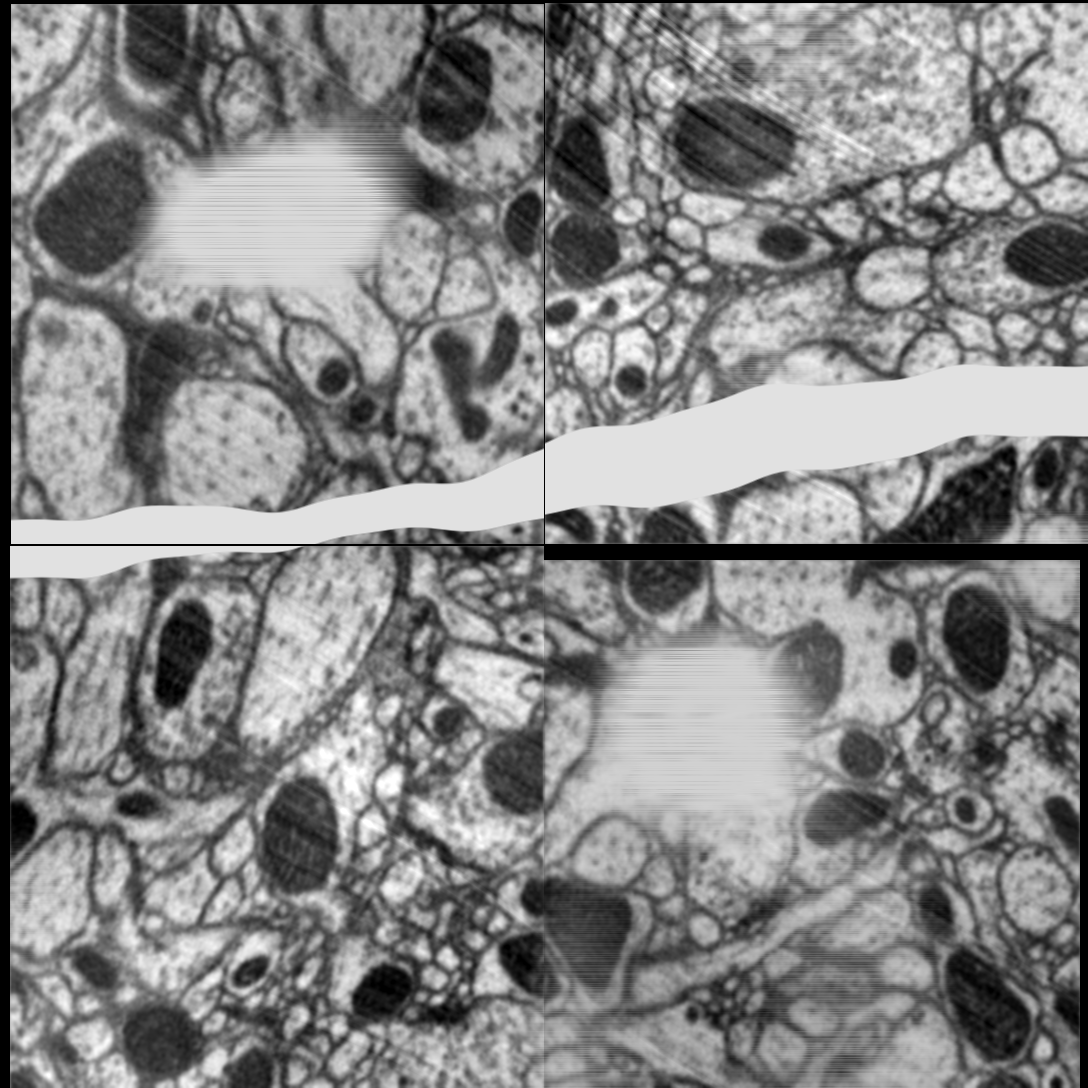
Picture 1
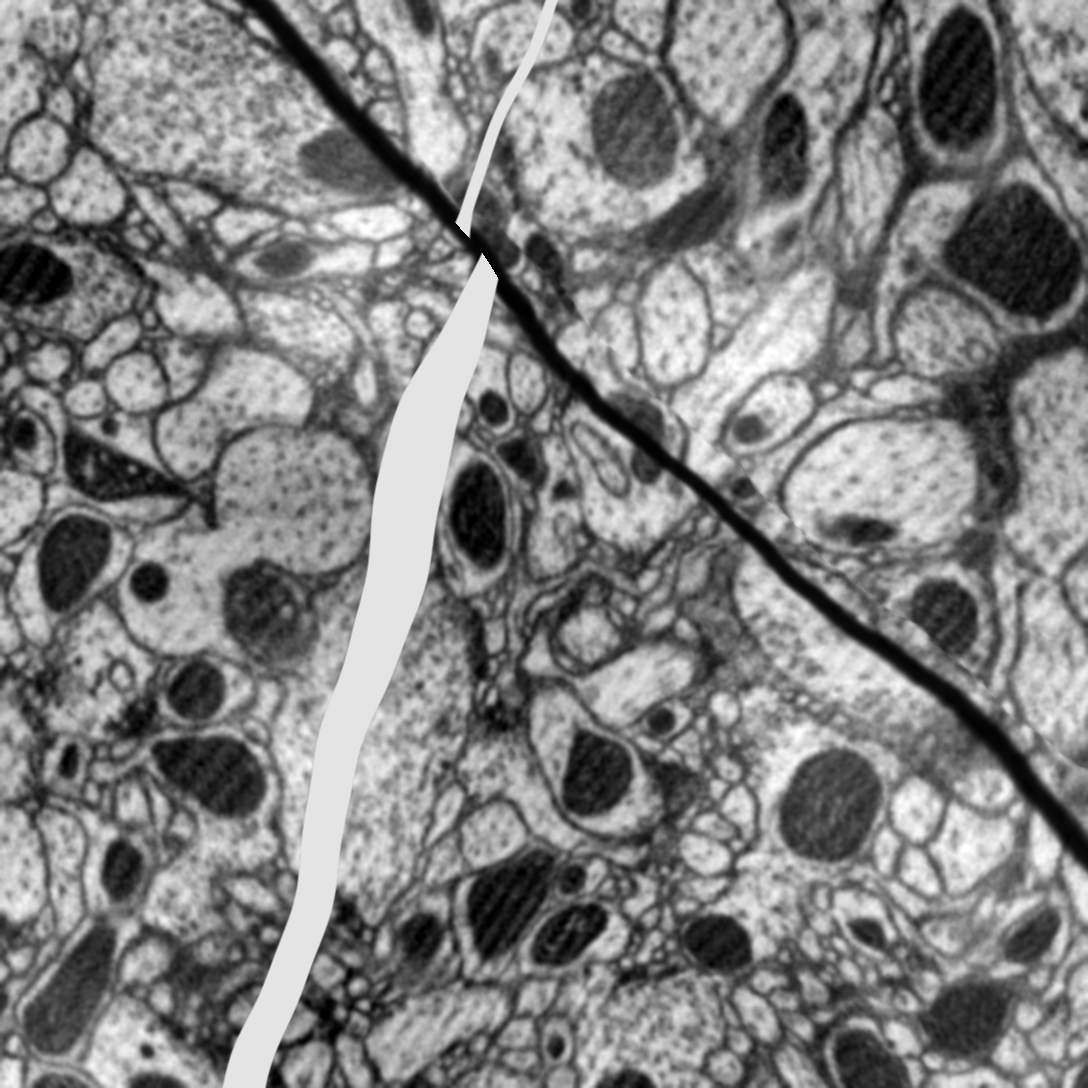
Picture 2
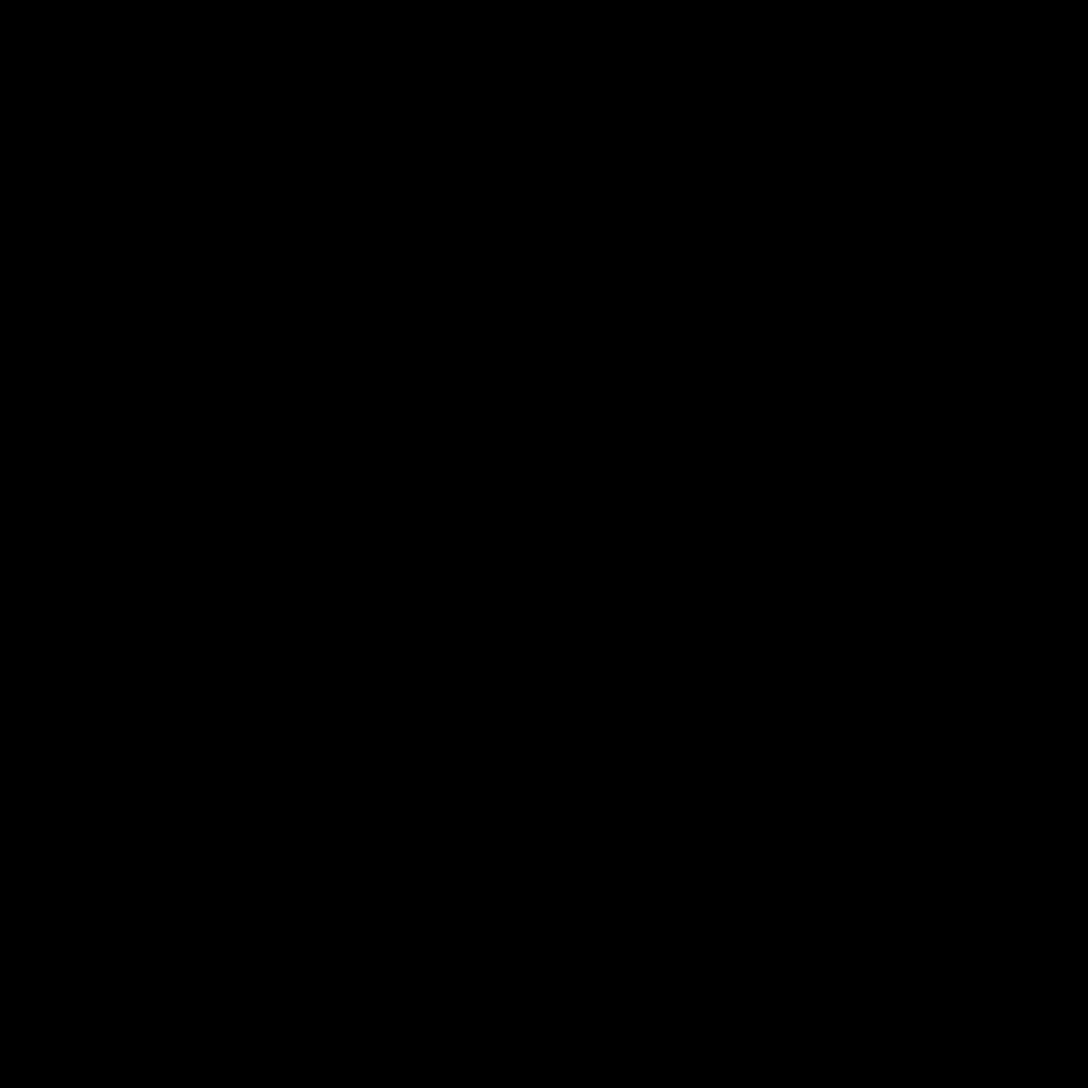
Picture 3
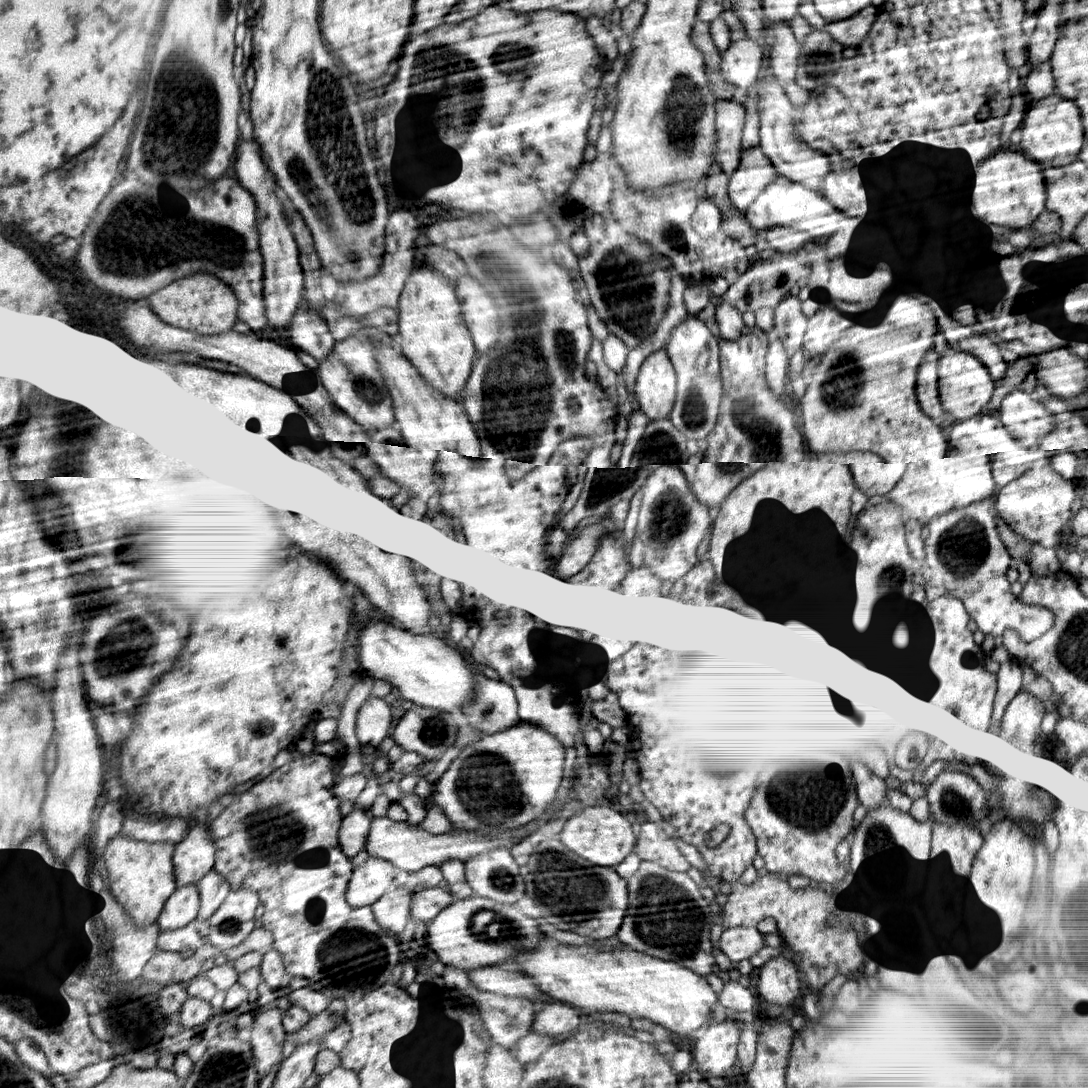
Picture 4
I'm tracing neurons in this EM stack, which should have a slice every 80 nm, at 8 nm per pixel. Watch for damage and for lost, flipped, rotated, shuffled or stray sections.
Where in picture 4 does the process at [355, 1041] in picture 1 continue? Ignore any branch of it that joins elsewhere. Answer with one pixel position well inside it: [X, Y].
[294, 1070]

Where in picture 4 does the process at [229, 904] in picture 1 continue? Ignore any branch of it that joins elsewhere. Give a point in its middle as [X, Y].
[180, 909]

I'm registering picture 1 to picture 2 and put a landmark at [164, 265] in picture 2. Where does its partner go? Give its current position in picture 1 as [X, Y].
[907, 248]

